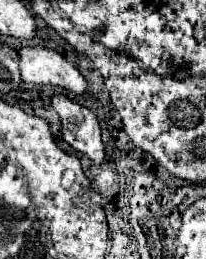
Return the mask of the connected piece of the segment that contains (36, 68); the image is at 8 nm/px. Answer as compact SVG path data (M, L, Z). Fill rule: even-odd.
M22 47L18 51L20 71L26 83L58 85L72 93L86 89L86 79L58 51L46 47Z

